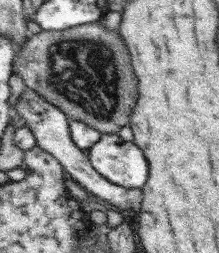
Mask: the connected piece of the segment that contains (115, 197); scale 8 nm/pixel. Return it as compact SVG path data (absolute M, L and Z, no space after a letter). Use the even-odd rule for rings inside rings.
M28 89L21 95L21 100L18 100L16 108L19 114L25 118L26 124L31 127L31 130L34 130L35 136L38 138L38 145L43 150L54 154L63 163L63 168L67 170L71 179L81 185L87 192L90 192L95 200L101 198L101 200L106 200L119 210L133 211L139 216L142 190L119 186L118 183L113 183L110 179L103 178L103 175L98 173L97 168L92 166L90 157L85 156L74 142L73 136L70 134L70 119L62 108L55 106L41 93L37 93L33 89Z

